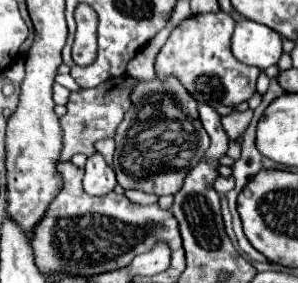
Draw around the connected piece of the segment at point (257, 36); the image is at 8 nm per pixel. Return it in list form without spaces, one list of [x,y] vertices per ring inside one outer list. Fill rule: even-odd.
[[[242,19],[232,35],[232,53],[244,65],[266,69],[276,65],[282,55],[282,37],[256,21]]]

